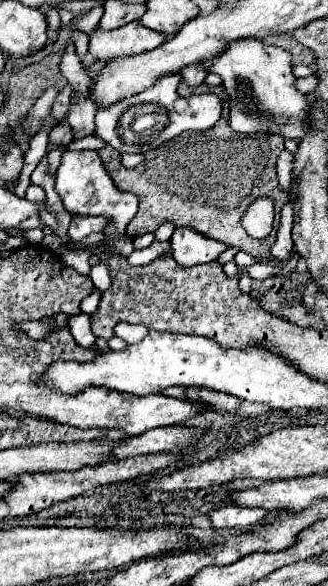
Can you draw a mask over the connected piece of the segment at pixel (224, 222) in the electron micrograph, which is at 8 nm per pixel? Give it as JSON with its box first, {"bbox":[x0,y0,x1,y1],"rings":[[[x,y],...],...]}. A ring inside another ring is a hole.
{"bbox":[98,81,290,261],"rings":[[[184,81],[178,85],[178,93],[182,97],[190,97],[194,93],[216,93],[224,99],[224,109],[218,125],[208,131],[196,131],[196,133],[182,133],[166,143],[162,143],[158,149],[148,149],[144,155],[144,161],[134,167],[126,169],[120,159],[122,155],[114,151],[110,145],[104,145],[98,149],[98,155],[112,177],[112,181],[130,193],[136,193],[140,197],[140,209],[136,217],[128,225],[128,235],[140,237],[144,233],[154,233],[164,221],[176,223],[176,227],[190,227],[198,233],[204,233],[206,237],[214,237],[218,241],[226,241],[230,247],[238,247],[252,257],[258,257],[262,261],[270,259],[270,247],[276,241],[278,231],[278,217],[282,207],[290,201],[288,191],[282,191],[276,177],[276,159],[278,153],[284,149],[284,139],[276,133],[234,133],[228,123],[228,95],[218,87],[188,87]],[[268,195],[278,197],[276,203],[276,225],[272,233],[258,241],[246,235],[246,231],[240,225],[242,213],[248,209],[248,205],[254,201],[254,197]]]}

